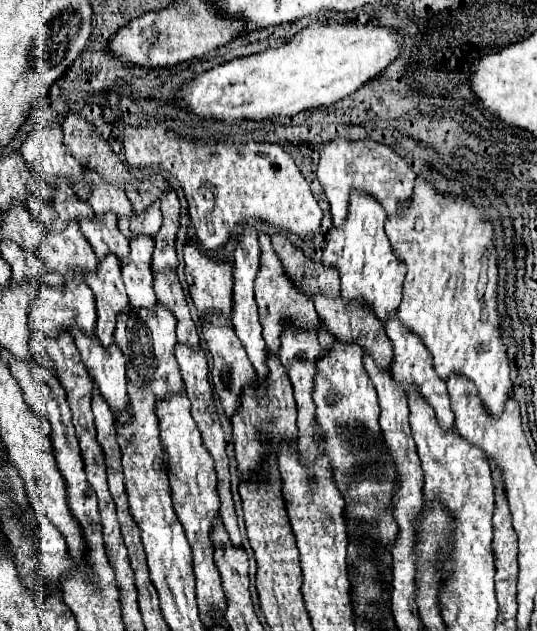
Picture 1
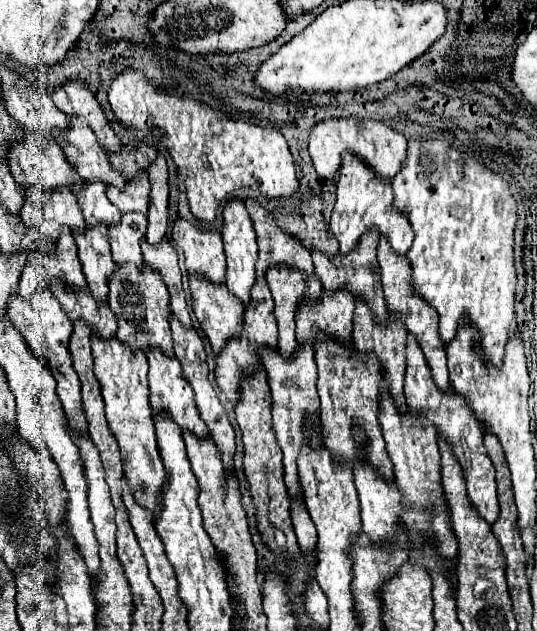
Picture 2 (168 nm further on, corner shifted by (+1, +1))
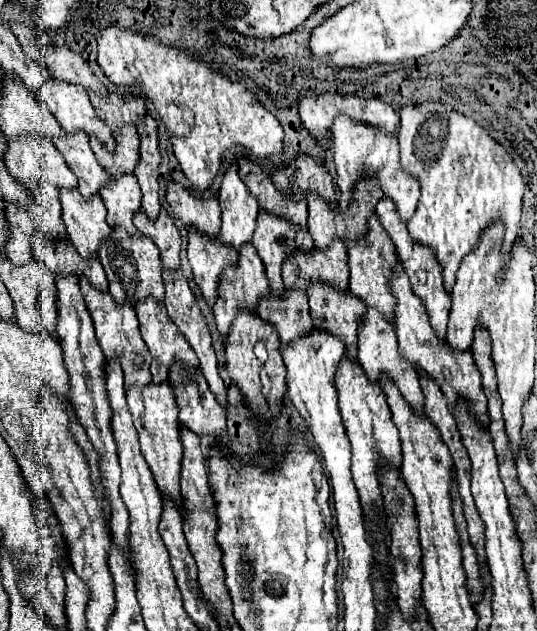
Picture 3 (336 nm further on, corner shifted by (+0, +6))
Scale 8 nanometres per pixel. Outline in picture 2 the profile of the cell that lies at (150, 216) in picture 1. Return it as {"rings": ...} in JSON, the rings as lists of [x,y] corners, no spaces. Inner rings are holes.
{"rings":[[[139,177],[137,181],[131,181],[125,185],[125,191],[119,189],[107,189],[107,197],[121,209],[121,213],[139,211],[147,215],[149,209],[149,177]]]}

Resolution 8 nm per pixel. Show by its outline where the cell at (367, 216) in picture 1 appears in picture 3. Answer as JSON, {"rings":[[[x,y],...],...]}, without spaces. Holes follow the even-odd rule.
{"rings":[[[336,116],[334,128],[332,128],[332,144],[334,144],[334,164],[336,164],[336,174],[338,174],[338,188],[340,188],[340,208],[348,206],[358,178],[364,172],[370,172],[378,176],[384,196],[394,200],[394,204],[398,206],[400,218],[408,222],[420,200],[420,184],[400,164],[398,138],[386,136],[382,128],[370,128],[370,124],[358,124],[356,120],[350,120],[348,116]]]}

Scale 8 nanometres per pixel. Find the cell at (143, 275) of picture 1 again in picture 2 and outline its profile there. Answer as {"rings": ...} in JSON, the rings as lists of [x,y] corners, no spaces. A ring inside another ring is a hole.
{"rings":[[[125,213],[119,227],[109,229],[109,243],[113,251],[113,261],[117,265],[137,265],[143,267],[141,239],[145,237],[147,217],[141,213]]]}

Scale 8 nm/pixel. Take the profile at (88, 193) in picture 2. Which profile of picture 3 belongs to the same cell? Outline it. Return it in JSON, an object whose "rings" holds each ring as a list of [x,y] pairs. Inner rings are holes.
{"rings":[[[66,132],[54,140],[54,146],[64,154],[70,170],[78,178],[78,190],[84,198],[90,198],[92,194],[98,194],[100,188],[108,182],[106,170],[98,164],[94,158],[94,152],[88,144],[88,136],[82,136],[82,132],[76,132],[74,136],[66,136]]]}

